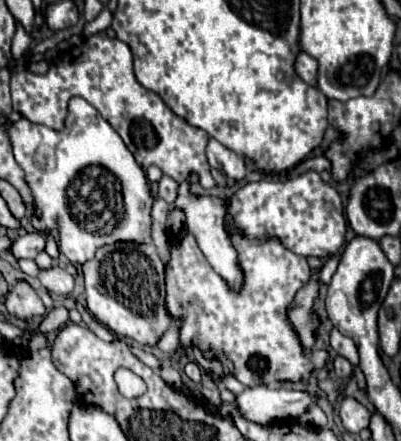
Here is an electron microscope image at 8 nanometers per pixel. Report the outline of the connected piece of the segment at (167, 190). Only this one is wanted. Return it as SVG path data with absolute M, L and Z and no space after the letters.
M163 176L159 180L159 198L163 198L165 202L171 204L175 200L175 196L177 196L177 182L171 180L169 176Z

